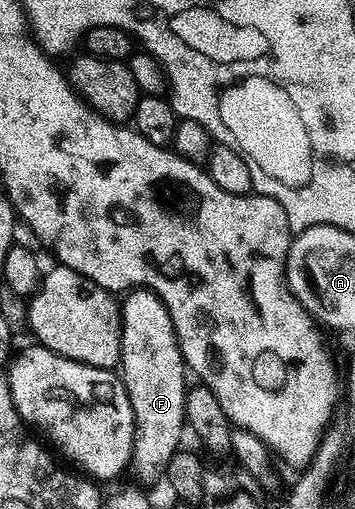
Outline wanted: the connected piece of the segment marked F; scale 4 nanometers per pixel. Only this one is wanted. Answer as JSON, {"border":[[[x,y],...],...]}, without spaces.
{"border":[[[149,288],[125,293],[122,309],[122,359],[120,379],[126,387],[126,402],[132,417],[134,453],[132,470],[146,486],[162,478],[168,462],[179,451],[186,422],[186,390],[182,351],[174,323],[162,299]]]}

